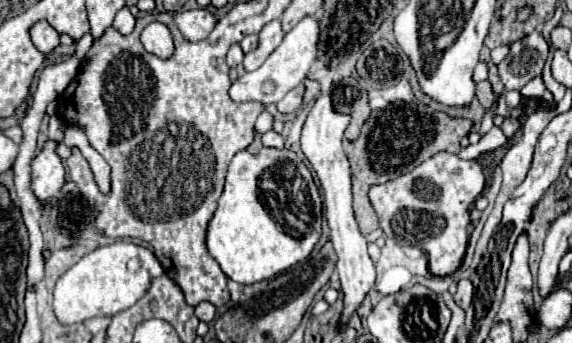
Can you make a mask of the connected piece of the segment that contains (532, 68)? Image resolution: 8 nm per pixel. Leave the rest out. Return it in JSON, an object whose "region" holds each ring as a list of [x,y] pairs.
{"region":[[[534,31],[520,41],[510,45],[510,53],[498,65],[500,79],[506,91],[520,91],[530,79],[542,73],[542,67],[548,57],[548,43],[542,33]]]}

